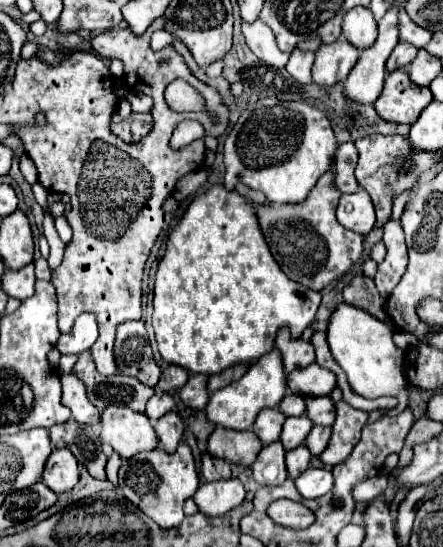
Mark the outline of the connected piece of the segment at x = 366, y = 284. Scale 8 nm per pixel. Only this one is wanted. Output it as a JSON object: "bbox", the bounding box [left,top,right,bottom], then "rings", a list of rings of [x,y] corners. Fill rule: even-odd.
{"bbox":[344,274,386,320],"rings":[[[360,274],[344,288],[344,302],[368,310],[378,320],[386,320],[386,298],[374,286],[374,280]]]}

